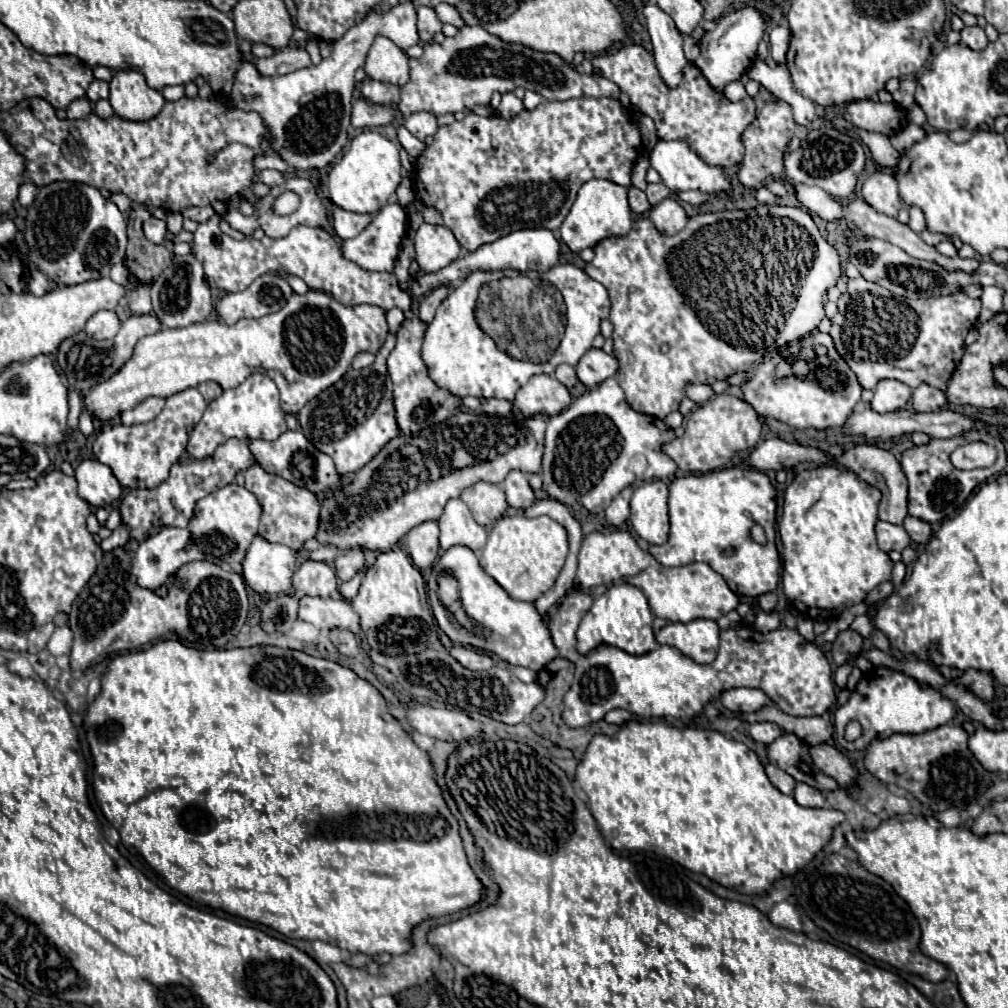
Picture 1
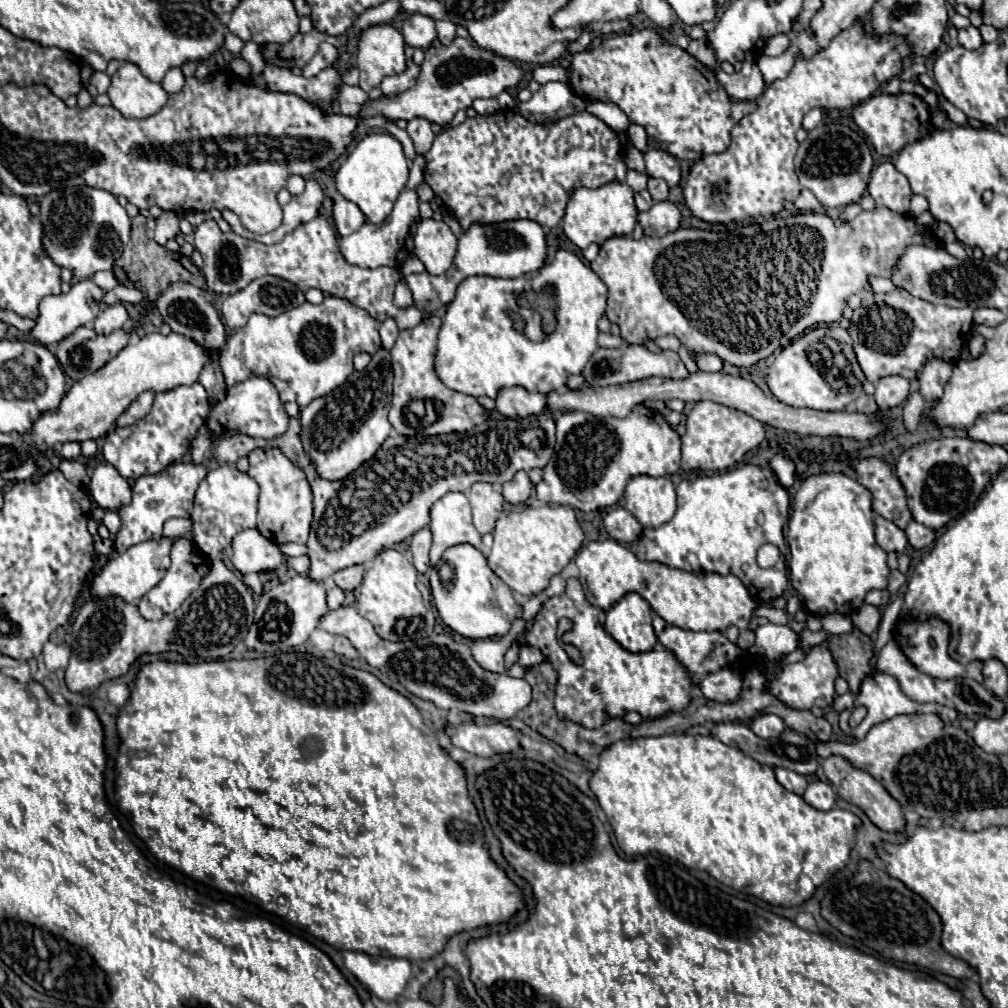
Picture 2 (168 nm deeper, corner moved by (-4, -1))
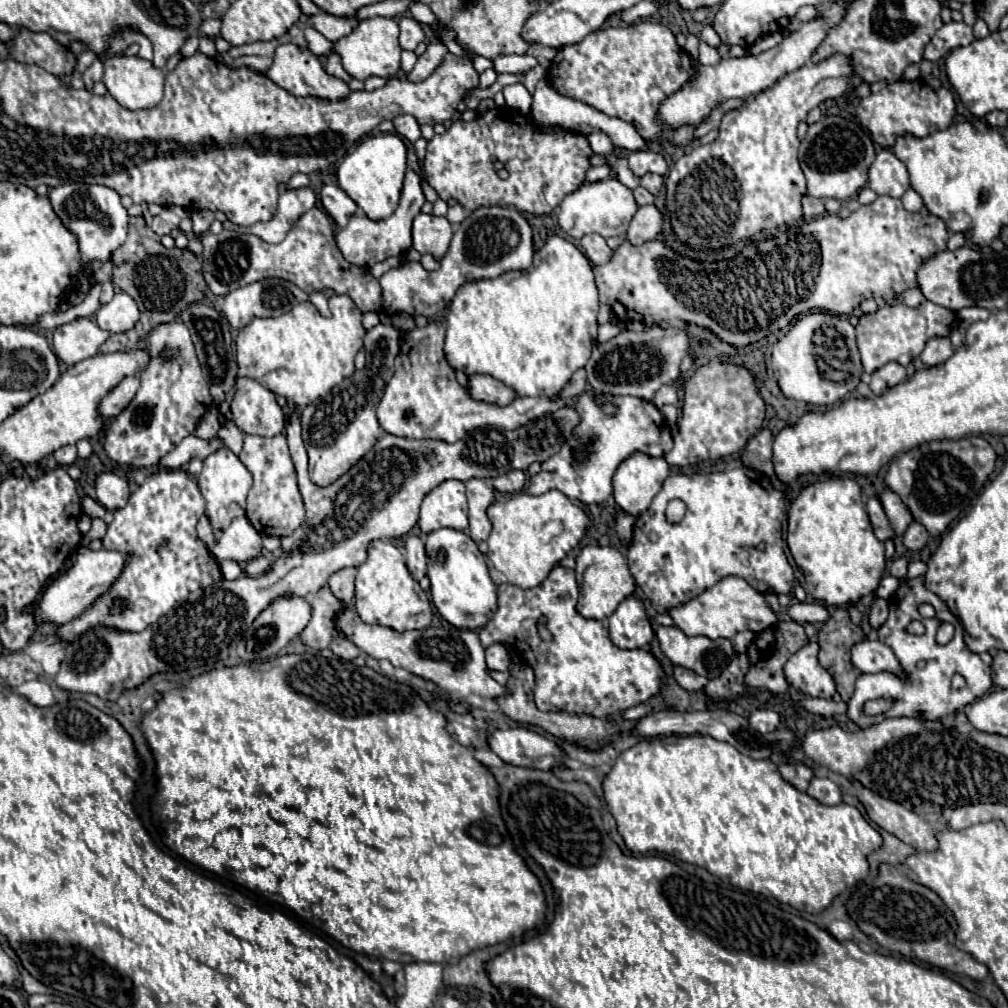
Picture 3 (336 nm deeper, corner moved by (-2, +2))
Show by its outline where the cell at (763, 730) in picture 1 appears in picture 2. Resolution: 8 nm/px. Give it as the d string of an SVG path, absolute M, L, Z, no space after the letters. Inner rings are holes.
M762 714L752 722L752 732L760 738L778 736L784 730L784 722L776 714Z

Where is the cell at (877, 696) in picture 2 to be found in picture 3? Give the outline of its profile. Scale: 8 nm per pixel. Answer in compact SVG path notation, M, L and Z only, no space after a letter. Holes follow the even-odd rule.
M916 577L910 579L906 583L902 583L902 587L890 597L890 617L886 619L886 623L878 629L878 639L884 641L886 645L890 645L892 649L896 649L896 657L900 661L900 665L910 673L908 679L898 679L892 673L872 673L872 675L860 675L856 681L856 691L852 695L852 699L848 701L848 717L860 727L866 729L886 717L920 717L920 719L942 719L958 709L962 709L964 705L976 701L978 697L982 697L990 687L992 687L992 679L990 679L990 665L992 665L992 657L990 653L970 653L964 645L962 639L964 631L960 621L948 611L948 607L944 605L944 601L934 595L932 591L928 591L924 587L924 579ZM920 605L932 605L936 609L936 617L934 619L924 619L918 611ZM910 621L922 621L926 625L926 633L922 637L918 635L910 635L906 631L906 627L910 625ZM940 621L948 621L954 625L956 633L954 639L946 645L938 645L936 643L936 629ZM954 673L960 673L964 679L968 679L968 685L960 691L954 691L950 687L950 679ZM870 699L888 699L892 701L892 707L882 713L882 715L874 715L874 717L866 717L862 715L862 705Z

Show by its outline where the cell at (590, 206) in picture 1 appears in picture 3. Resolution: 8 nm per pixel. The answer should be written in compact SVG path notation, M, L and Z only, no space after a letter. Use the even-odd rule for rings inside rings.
M610 177L596 183L584 183L580 189L564 197L560 205L560 213L558 213L558 223L574 239L582 239L588 233L598 233L604 239L624 237L636 209L638 205L634 201L632 191L626 185L622 185L618 179Z

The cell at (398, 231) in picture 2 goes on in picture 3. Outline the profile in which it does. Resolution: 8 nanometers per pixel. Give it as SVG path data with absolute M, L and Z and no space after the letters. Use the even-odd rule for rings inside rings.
M408 169L404 187L402 187L402 195L400 195L400 203L388 219L372 221L368 217L352 217L348 227L344 227L336 233L336 245L342 251L344 259L352 265L370 269L388 257L404 255L412 247L412 221L420 213L420 207L424 205L424 201L426 199L424 199L422 187L420 187L420 177Z

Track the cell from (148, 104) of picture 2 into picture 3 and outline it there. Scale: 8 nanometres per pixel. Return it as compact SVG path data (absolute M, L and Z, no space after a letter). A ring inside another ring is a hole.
M114 57L104 59L104 85L108 93L130 111L138 109L152 109L160 105L164 95L164 71L156 69L150 61L144 61L140 57Z

